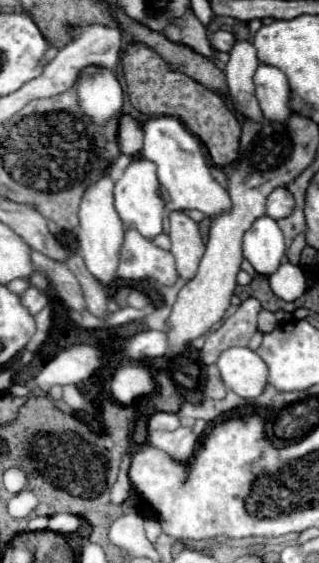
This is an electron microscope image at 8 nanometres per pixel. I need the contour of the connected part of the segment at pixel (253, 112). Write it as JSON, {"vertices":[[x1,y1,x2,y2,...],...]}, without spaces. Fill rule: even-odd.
{"vertices":[[237,41,229,53,229,63,225,69,231,101,241,115,251,121,263,123,263,113,259,101,255,99,255,67,259,67,255,47,249,41]]}

